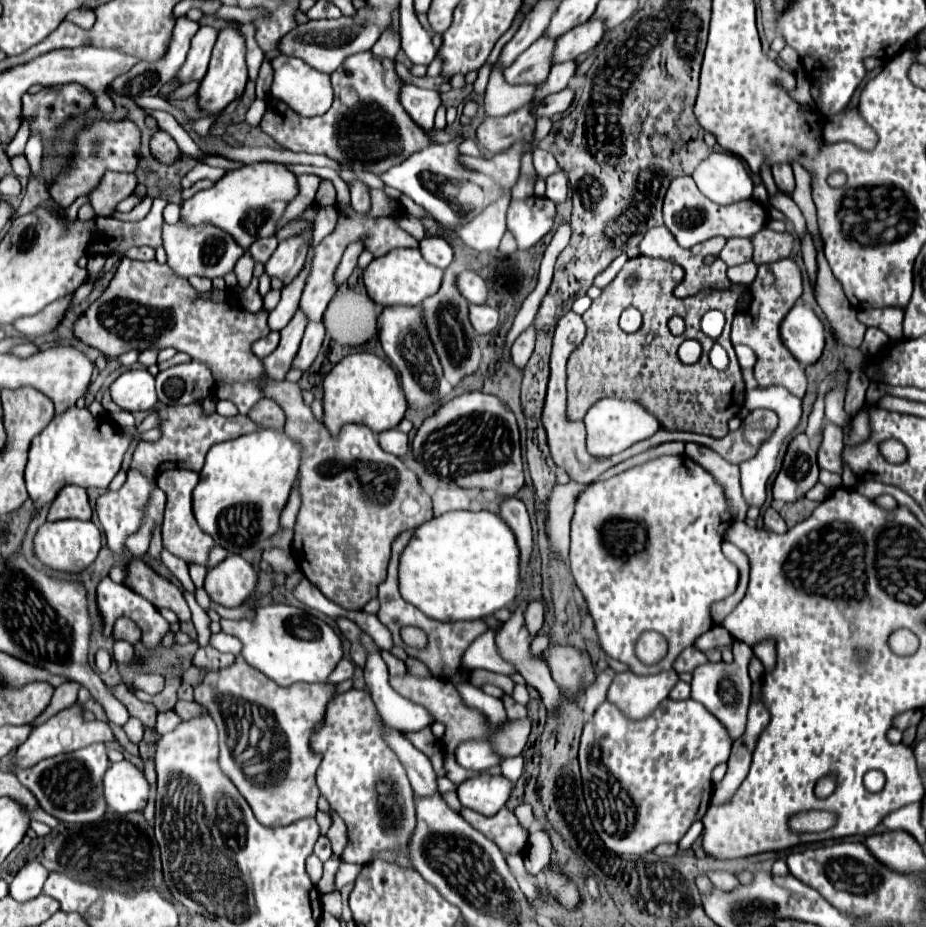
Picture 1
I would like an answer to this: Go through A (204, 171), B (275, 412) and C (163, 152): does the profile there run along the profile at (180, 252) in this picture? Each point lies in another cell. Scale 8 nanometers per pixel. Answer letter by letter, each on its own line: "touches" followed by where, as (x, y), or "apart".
A: apart
B: apart
C: apart

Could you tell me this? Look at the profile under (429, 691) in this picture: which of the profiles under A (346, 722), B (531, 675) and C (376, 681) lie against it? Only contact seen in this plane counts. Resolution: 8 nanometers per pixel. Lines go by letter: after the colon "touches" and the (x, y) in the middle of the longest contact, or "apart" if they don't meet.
A: apart
B: apart
C: touches (410, 699)

